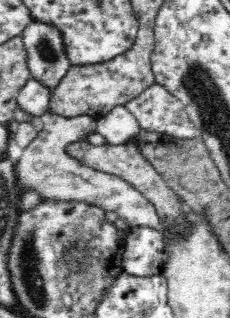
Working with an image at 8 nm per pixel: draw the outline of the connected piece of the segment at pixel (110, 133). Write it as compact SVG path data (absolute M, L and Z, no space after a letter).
M116 106L110 113L102 115L97 121L97 133L110 145L132 143L142 133L142 128L126 106Z

